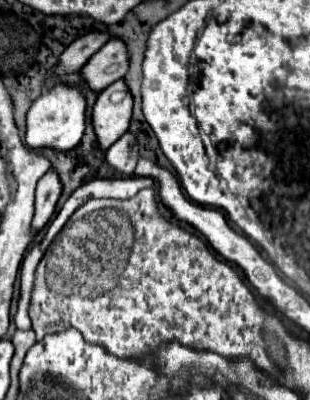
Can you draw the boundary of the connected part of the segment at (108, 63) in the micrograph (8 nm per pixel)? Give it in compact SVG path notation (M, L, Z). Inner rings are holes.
M108 40L80 70L84 84L92 92L102 92L112 82L124 78L128 68L126 44L122 40Z

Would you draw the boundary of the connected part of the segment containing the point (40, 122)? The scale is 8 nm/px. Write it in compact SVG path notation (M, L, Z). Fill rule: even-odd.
M64 84L54 86L52 90L42 94L38 100L28 110L26 116L26 146L36 150L36 148L52 148L58 152L68 152L72 150L80 138L84 136L84 120L86 120L86 100L80 88L70 88Z

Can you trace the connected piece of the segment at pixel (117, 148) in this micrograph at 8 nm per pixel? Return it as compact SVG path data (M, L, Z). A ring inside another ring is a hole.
M126 132L122 138L118 138L118 142L114 142L106 150L106 164L124 176L132 176L136 162L138 162L138 144L130 132Z

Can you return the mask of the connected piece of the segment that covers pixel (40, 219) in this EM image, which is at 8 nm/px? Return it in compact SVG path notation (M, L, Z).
M48 170L38 186L36 186L36 200L34 200L34 220L32 220L32 228L34 230L42 230L46 226L46 222L50 220L54 206L58 202L62 194L62 184L60 178L54 170Z

